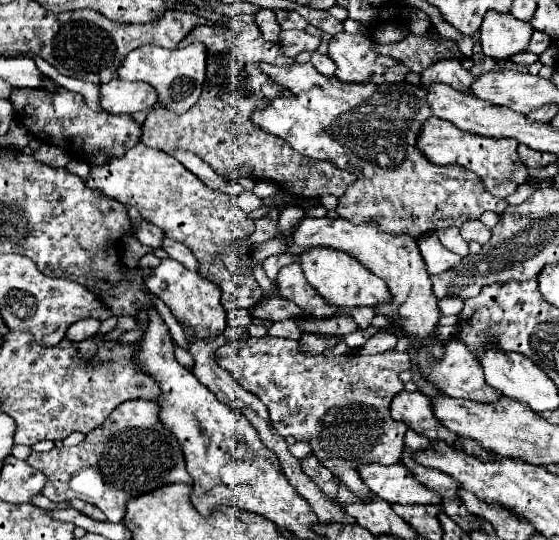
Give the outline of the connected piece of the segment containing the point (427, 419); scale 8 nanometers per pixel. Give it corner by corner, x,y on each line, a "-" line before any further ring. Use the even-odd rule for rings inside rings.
421,391
397,393
391,401
391,417
395,417
395,421
403,421
409,429
427,439
441,439
447,445
453,445
457,439
455,433
451,433
433,417
431,401

